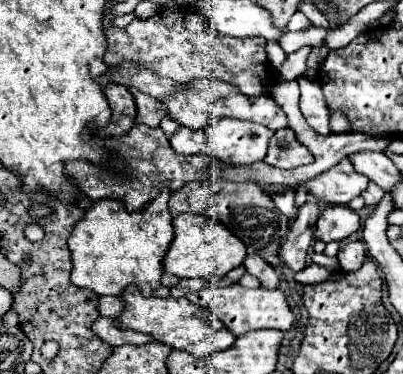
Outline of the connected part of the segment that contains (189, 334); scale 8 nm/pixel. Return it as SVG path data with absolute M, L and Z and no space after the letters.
M129 286L121 292L121 300L125 302L125 310L115 318L115 322L125 330L135 330L149 334L153 340L167 344L175 350L185 350L193 356L205 356L213 350L225 350L235 342L235 336L205 308L197 308L187 298L145 298L137 288Z

